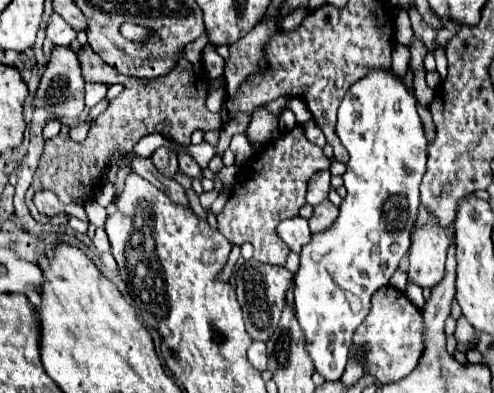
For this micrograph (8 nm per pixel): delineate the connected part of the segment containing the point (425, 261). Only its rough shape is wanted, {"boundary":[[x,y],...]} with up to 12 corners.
{"boundary":[[441,225],[411,233],[409,281],[443,279],[449,237]]}

